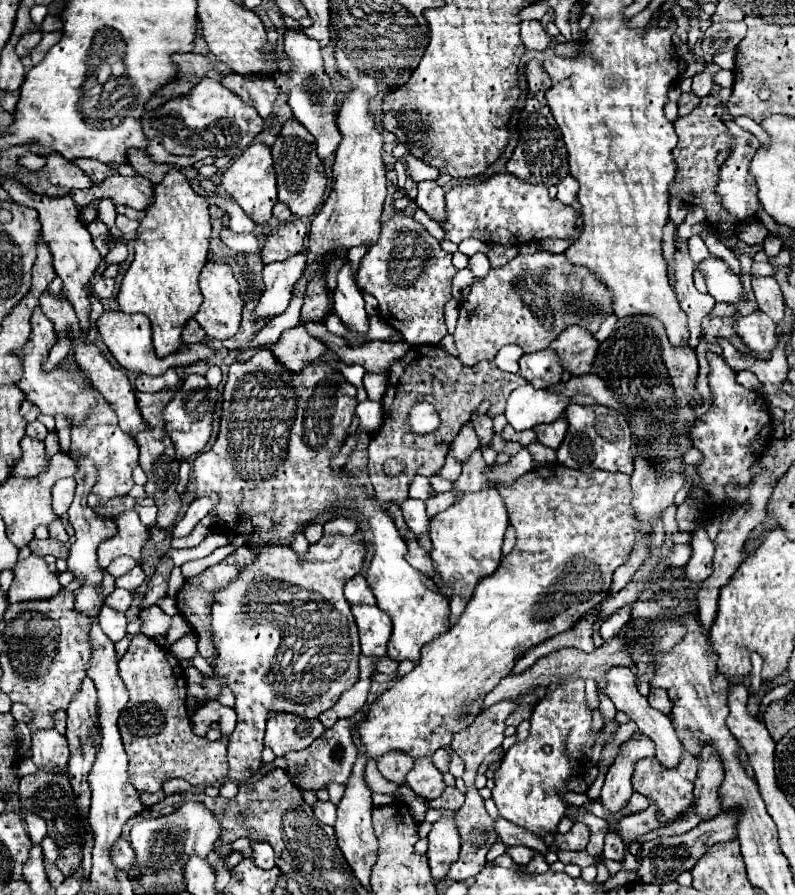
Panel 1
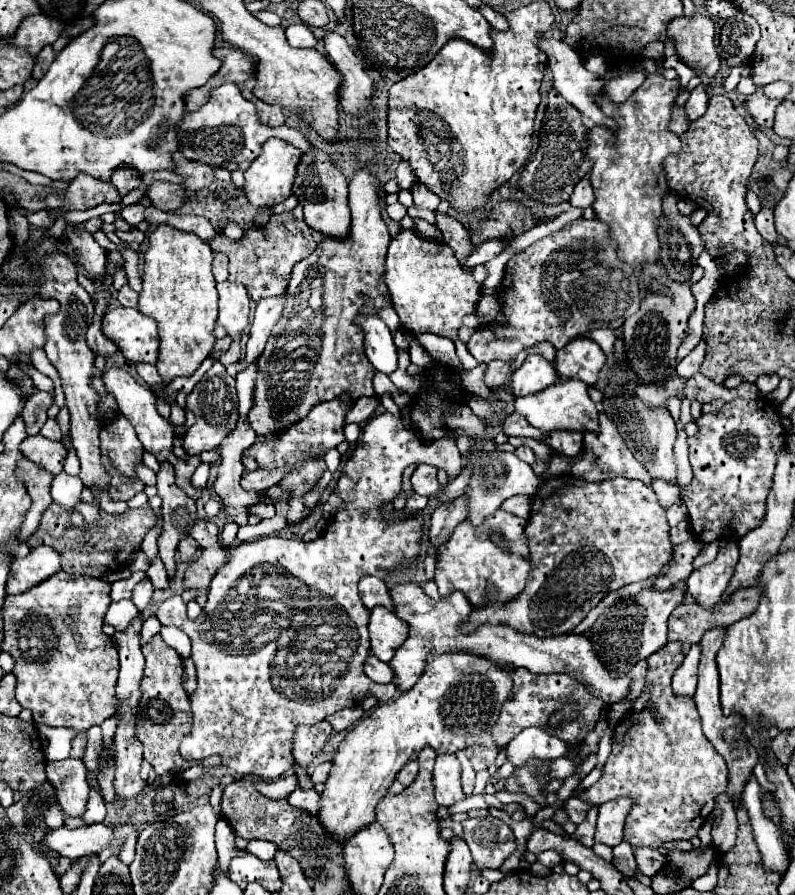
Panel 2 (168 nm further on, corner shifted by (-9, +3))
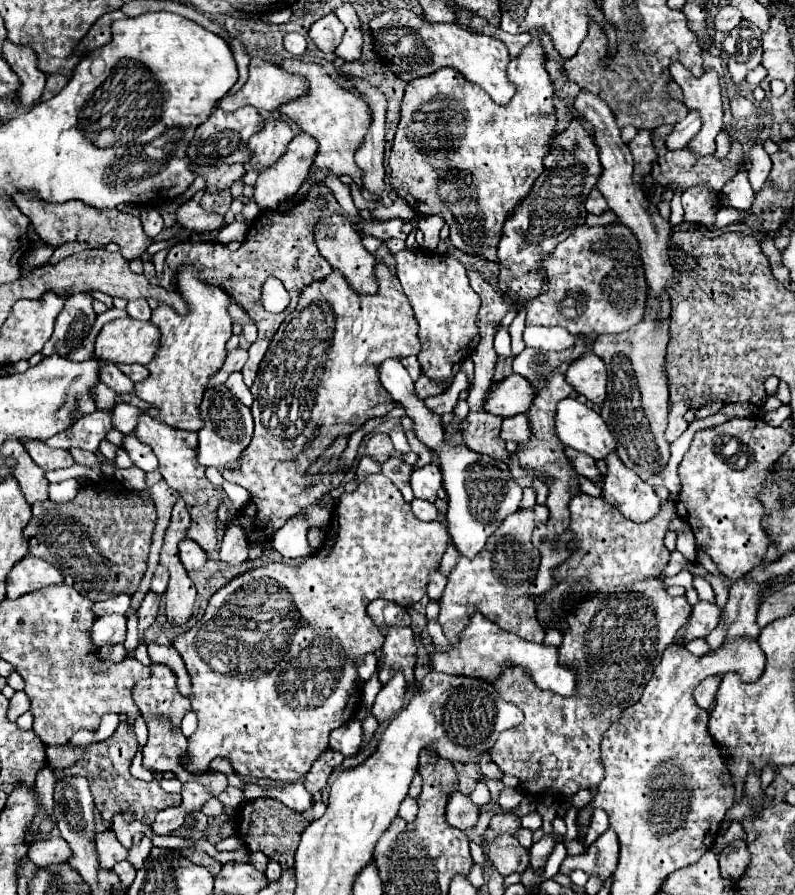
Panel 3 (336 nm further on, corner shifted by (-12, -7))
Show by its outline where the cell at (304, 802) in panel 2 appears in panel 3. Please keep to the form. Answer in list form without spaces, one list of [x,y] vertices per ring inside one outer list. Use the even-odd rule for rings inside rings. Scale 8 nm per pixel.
[[[298,781],[298,783],[290,783],[290,785],[278,785],[278,787],[260,787],[254,783],[246,783],[242,789],[246,801],[254,801],[254,799],[276,799],[282,801],[286,807],[294,809],[294,811],[306,811],[312,805],[312,795],[306,791],[306,787]]]

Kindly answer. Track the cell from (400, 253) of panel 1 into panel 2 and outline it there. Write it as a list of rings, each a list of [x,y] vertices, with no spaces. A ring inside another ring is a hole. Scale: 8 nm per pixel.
[[[401,229],[391,239],[391,245],[389,245],[389,251],[387,251],[387,261],[385,261],[383,281],[385,281],[387,289],[389,289],[393,309],[397,311],[397,315],[401,319],[401,327],[405,331],[411,331],[415,335],[417,333],[435,333],[435,335],[447,337],[451,341],[457,339],[457,329],[461,325],[463,315],[475,311],[475,305],[477,305],[477,301],[481,297],[479,285],[473,281],[471,273],[467,273],[459,265],[459,261],[455,257],[455,251],[445,243],[437,243],[437,241],[419,237],[415,229]]]

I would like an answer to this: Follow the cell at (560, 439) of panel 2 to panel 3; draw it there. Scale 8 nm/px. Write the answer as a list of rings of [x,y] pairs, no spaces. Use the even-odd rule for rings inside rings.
[[[566,449],[566,457],[570,459],[570,463],[574,465],[574,469],[576,469],[578,475],[582,475],[582,477],[594,481],[594,483],[600,481],[600,471],[596,467],[596,461],[590,455],[580,453],[576,449]]]

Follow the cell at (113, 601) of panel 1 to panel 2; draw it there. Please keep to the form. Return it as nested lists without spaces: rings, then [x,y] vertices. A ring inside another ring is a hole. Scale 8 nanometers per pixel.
[[[143,579],[141,583],[135,585],[131,601],[135,603],[135,607],[137,607],[139,611],[143,611],[143,609],[147,607],[147,603],[151,601],[151,595],[153,595],[153,585],[151,585],[149,579]]]

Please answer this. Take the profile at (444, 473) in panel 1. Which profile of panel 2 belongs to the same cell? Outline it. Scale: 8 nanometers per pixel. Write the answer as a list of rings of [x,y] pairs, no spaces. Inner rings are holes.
[[[383,411],[375,415],[365,425],[335,487],[335,493],[345,501],[345,507],[329,521],[329,527],[319,539],[305,543],[299,539],[263,537],[251,543],[241,543],[237,549],[229,551],[227,565],[223,565],[213,577],[207,605],[195,621],[187,617],[187,606],[181,596],[169,597],[159,605],[159,621],[163,625],[175,625],[189,635],[193,645],[191,659],[197,667],[197,689],[189,697],[193,729],[179,747],[183,757],[205,759],[217,753],[223,757],[223,765],[235,773],[277,779],[293,763],[291,727],[319,723],[339,709],[359,705],[367,695],[375,695],[379,701],[389,701],[397,695],[395,685],[377,685],[363,671],[363,663],[371,655],[367,631],[369,611],[359,599],[357,583],[363,575],[385,577],[391,567],[397,567],[419,553],[423,531],[421,519],[407,515],[401,523],[385,525],[379,517],[383,503],[397,497],[401,489],[401,473],[409,463],[433,463],[451,479],[463,469],[455,437],[443,437],[443,441],[425,445],[415,433],[405,429],[401,413]],[[259,619],[263,619],[263,627],[273,627],[279,635],[257,649]]]

